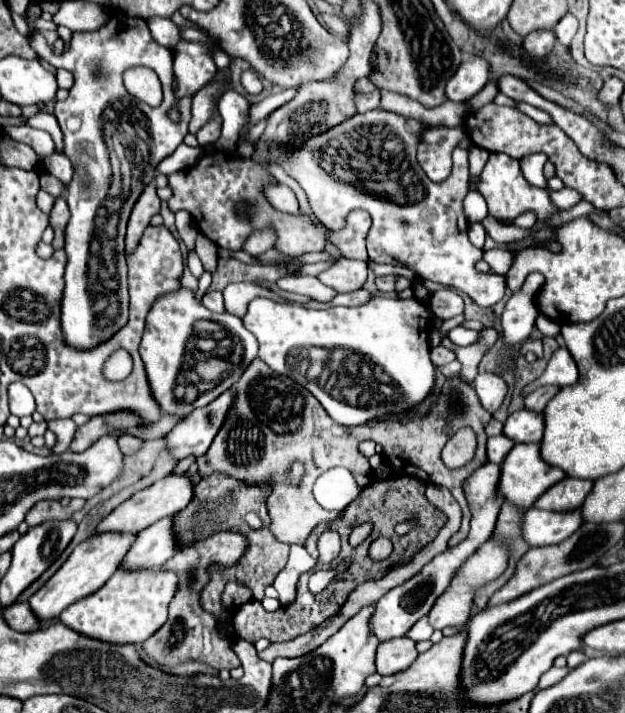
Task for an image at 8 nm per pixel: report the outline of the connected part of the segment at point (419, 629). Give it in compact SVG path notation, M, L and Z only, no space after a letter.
M425 615L425 617L421 617L417 623L415 623L415 627L407 633L407 637L413 637L415 641L423 641L423 639L429 639L433 635L433 627L431 627L431 623L429 623L429 617Z

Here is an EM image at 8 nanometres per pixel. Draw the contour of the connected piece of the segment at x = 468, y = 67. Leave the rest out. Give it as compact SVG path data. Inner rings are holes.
M475 57L473 61L461 63L457 73L449 79L445 97L453 103L469 103L473 95L477 95L489 79L489 65L485 59Z

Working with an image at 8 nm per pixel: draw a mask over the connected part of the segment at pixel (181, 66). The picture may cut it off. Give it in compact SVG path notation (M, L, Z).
M181 41L175 47L175 97L181 99L185 95L197 93L209 79L215 77L215 63L211 53L203 49L199 43Z

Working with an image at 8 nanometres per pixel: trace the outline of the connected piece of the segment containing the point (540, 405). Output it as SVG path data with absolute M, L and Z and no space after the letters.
M547 385L547 387L539 387L537 391L533 391L529 397L525 397L525 409L541 413L545 409L545 405L555 397L555 393L559 391L559 387Z

